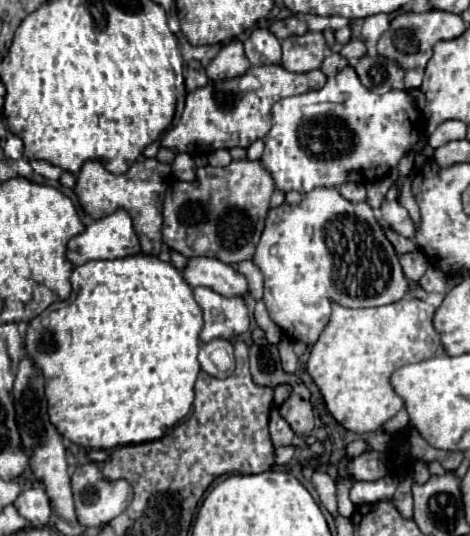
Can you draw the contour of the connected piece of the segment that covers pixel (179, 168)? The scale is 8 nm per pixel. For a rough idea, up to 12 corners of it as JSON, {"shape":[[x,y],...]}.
{"shape":[[179,153],[171,163],[175,179],[193,181],[191,155]]}

